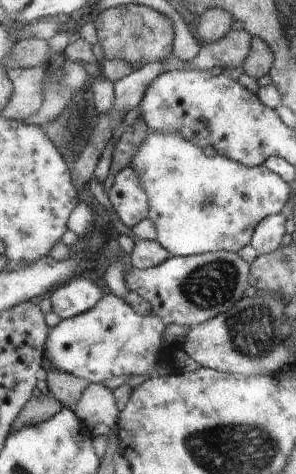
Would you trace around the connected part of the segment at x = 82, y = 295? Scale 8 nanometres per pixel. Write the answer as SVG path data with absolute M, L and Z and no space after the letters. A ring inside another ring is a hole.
M75 277L50 294L53 311L63 320L80 316L96 308L104 299L104 288L92 278Z

